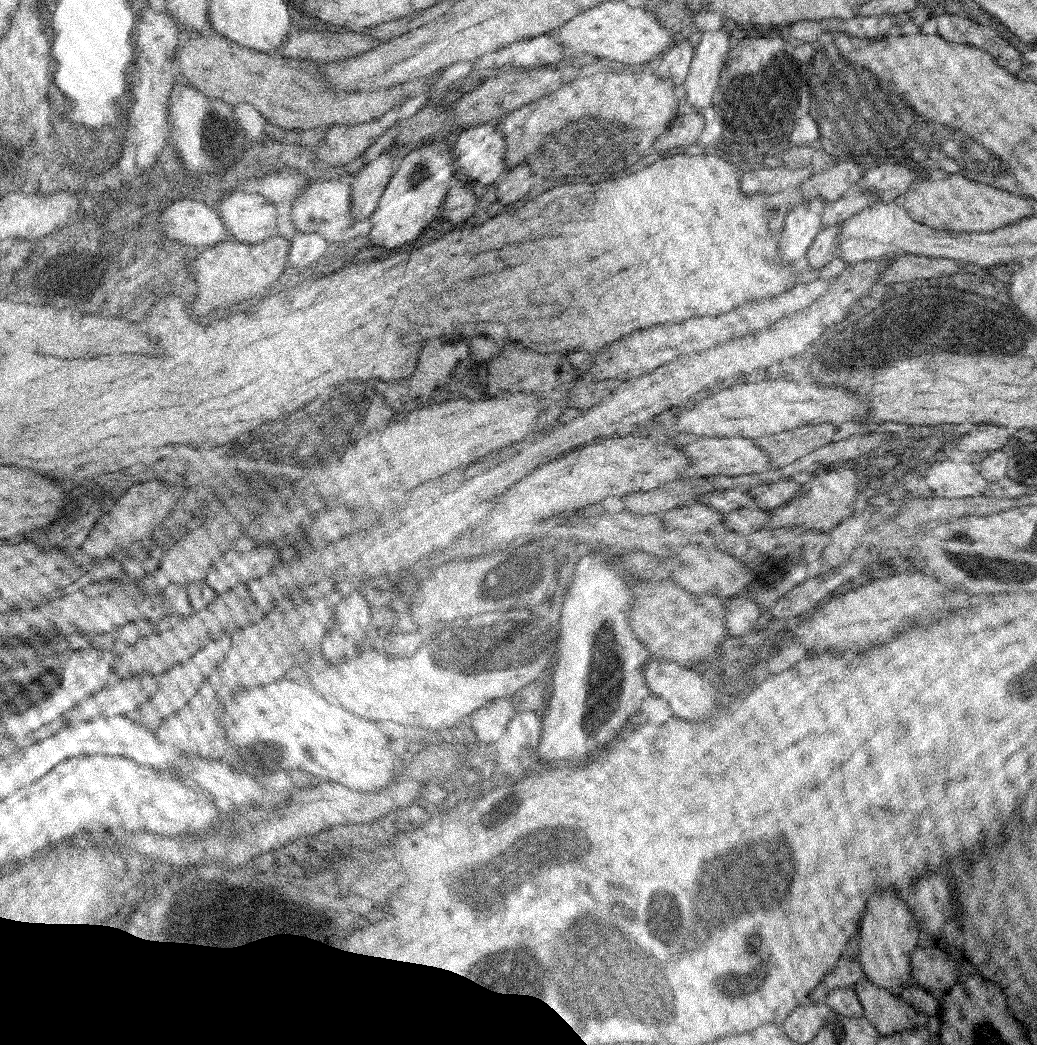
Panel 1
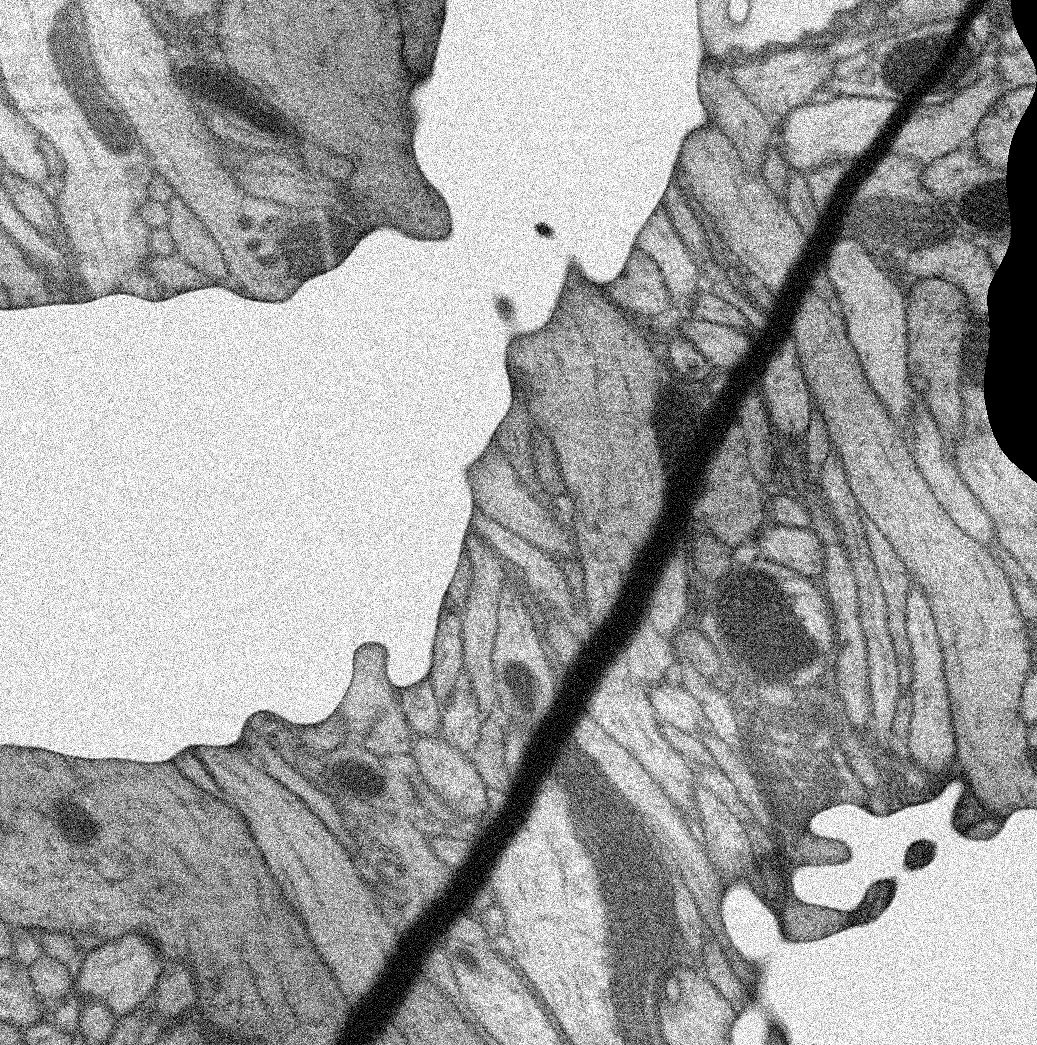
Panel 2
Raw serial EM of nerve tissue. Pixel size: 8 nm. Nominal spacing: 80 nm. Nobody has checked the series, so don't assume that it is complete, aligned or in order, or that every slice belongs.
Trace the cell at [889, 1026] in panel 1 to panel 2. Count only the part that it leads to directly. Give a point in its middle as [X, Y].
[49, 979]

